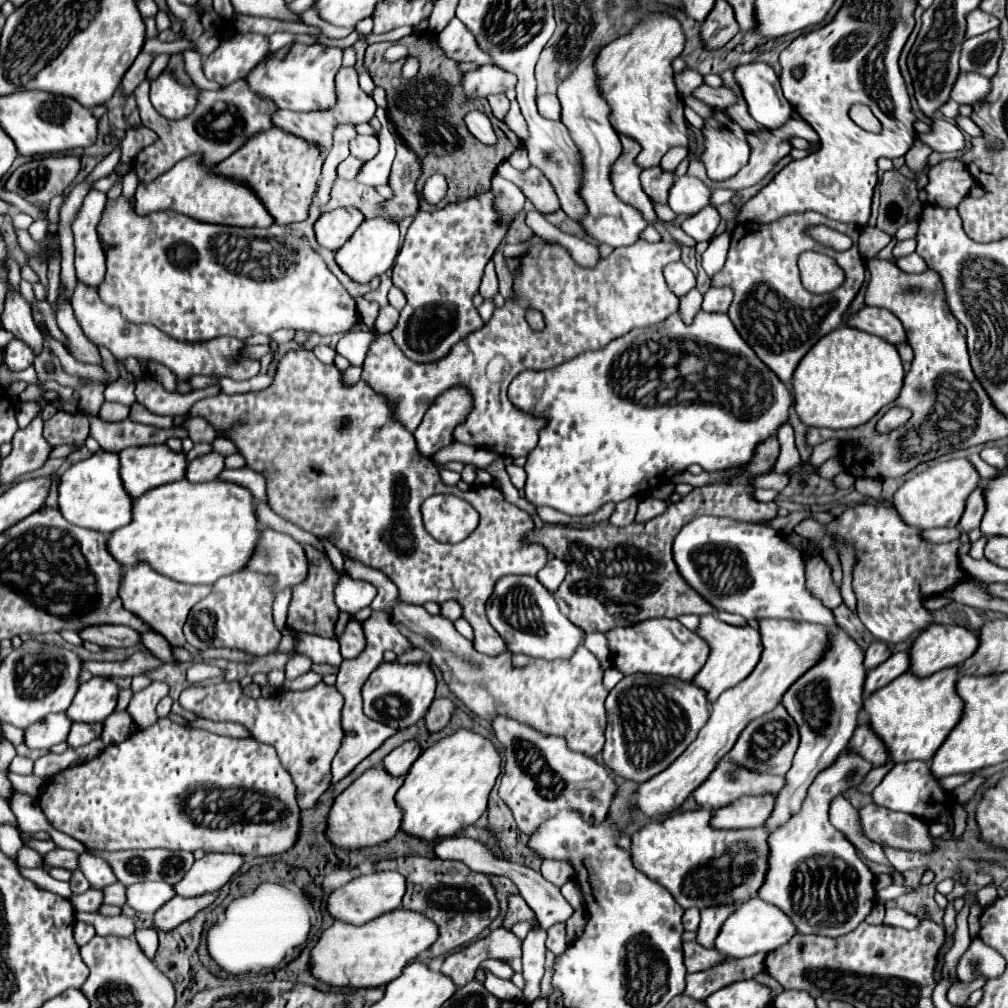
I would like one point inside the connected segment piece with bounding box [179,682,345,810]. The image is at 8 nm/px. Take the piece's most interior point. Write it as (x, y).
(304, 726)

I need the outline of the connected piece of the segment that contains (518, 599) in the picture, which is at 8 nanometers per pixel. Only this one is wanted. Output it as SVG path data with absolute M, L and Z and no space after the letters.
M501 576L495 582L493 594L485 604L487 618L495 632L505 640L511 654L527 654L531 658L569 658L573 650L581 644L583 632L565 618L553 594L537 582L535 576Z

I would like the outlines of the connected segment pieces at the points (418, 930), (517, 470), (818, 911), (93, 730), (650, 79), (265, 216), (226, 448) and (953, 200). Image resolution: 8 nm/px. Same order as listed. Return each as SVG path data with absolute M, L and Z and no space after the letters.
M395 908L393 912L381 914L379 918L363 924L363 926L353 926L345 922L335 922L331 928L327 928L317 946L309 954L309 964L311 964L311 974L319 982L333 986L333 988L375 988L375 986L385 986L391 980L395 980L401 970L405 968L407 962L417 958L421 952L425 952L437 938L437 926L433 922L427 922L421 914Z
M511 464L511 466L507 466L507 474L509 474L509 478L511 478L511 482L515 484L515 488L523 488L523 484L525 484L525 480L527 480L527 474L525 474L525 470L521 468L521 466L515 466L515 464Z
M843 752L835 766L829 766L815 778L803 808L767 838L769 868L757 896L781 908L799 934L843 936L857 928L875 906L873 872L861 860L855 846L829 824L829 802L837 794L855 788L869 770L869 762Z
M71 724L67 744L71 748L79 748L79 746L85 746L91 740L99 738L99 734L101 734L101 724Z
M649 16L635 30L631 30L631 34L621 36L615 42L607 44L595 62L595 72L599 76L599 82L597 82L599 94L611 108L609 120L611 120L617 134L635 138L641 144L641 152L635 158L637 166L641 166L641 168L659 166L661 158L665 156L665 152L669 148L689 144L687 120L683 116L683 100L677 94L677 88L673 82L673 68L671 68L671 60L681 54L683 44L685 44L685 36L683 36L681 24L675 18L671 18L671 16Z
M197 156L177 162L169 172L161 174L151 184L141 184L137 188L135 212L139 216L147 216L151 212L161 212L161 210L173 210L207 224L241 226L241 228L269 228L273 224L271 214L247 186L209 174L209 170L199 166Z
M216 438L212 442L213 450L224 455L232 455L235 453L238 453L238 450L236 446L231 442L230 440L227 440L226 438Z
M943 160L929 172L929 202L937 206L957 206L969 192L975 178L957 160Z

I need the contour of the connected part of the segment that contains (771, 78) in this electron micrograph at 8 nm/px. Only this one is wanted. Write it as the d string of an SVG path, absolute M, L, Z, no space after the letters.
M749 62L735 68L735 80L741 86L743 98L749 106L749 114L765 128L783 126L793 106L787 102L781 90L779 76L765 62Z

